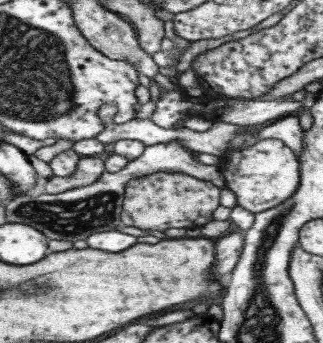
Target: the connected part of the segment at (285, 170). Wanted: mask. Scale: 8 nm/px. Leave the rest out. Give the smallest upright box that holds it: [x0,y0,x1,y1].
[219,140,301,215]

